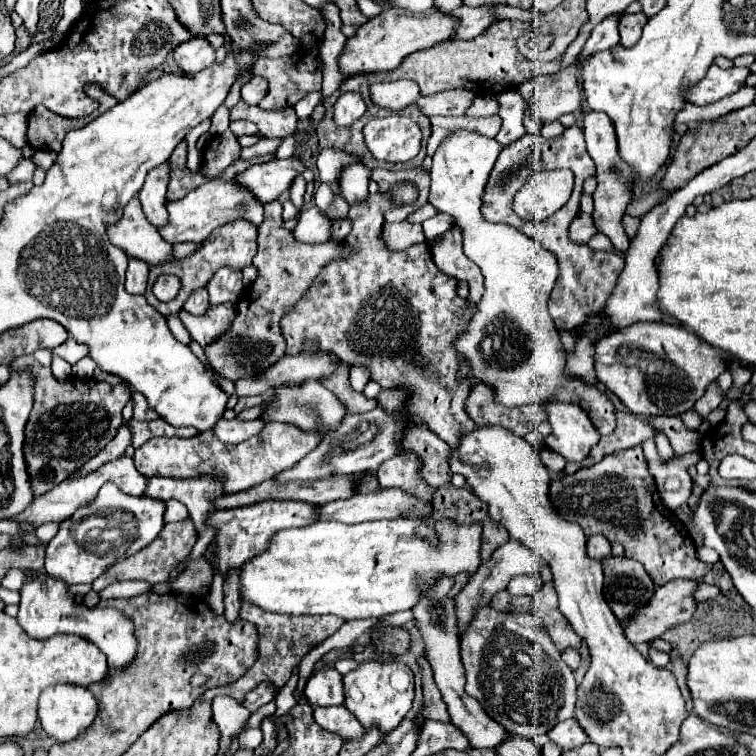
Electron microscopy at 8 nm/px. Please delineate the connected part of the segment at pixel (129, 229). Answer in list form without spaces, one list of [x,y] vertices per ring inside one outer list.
[[[133,198],[123,212],[123,218],[119,222],[121,234],[111,234],[109,226],[109,238],[115,246],[123,248],[131,258],[141,258],[147,264],[163,264],[173,262],[171,258],[171,244],[167,244],[159,234],[147,234],[151,224],[147,222],[139,198]]]

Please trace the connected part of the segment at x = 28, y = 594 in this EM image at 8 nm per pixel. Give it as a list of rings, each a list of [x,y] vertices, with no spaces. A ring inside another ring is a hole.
[[[33,572],[33,580],[23,584],[21,602],[17,614],[19,626],[33,638],[49,638],[55,634],[77,634],[91,640],[105,656],[111,668],[127,666],[137,652],[137,640],[133,636],[133,622],[113,608],[87,608],[73,602],[65,582],[53,580],[47,574]]]

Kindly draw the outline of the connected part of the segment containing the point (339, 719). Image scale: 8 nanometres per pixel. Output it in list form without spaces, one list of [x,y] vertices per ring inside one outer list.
[[[315,706],[315,720],[323,726],[329,728],[331,732],[341,734],[345,740],[347,738],[359,738],[363,726],[345,710],[343,706]]]

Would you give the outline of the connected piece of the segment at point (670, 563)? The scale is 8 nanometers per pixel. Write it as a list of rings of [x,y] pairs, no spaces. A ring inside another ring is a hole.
[[[641,446],[617,450],[591,468],[581,468],[571,476],[553,480],[551,502],[559,516],[577,522],[585,536],[603,534],[611,542],[621,542],[625,556],[641,562],[655,586],[677,578],[701,580],[711,570],[709,564],[697,558],[697,548],[685,526],[661,502]]]

